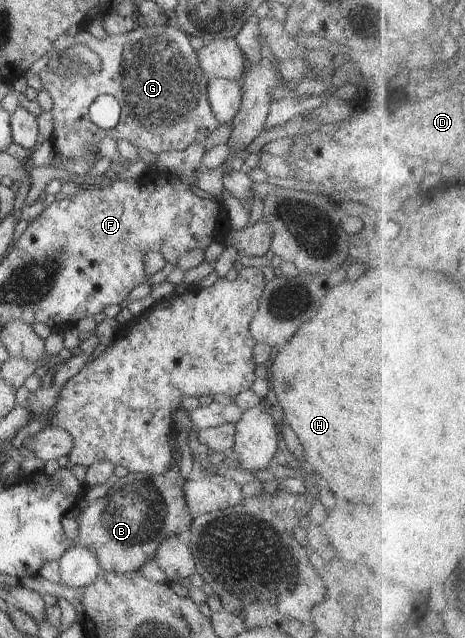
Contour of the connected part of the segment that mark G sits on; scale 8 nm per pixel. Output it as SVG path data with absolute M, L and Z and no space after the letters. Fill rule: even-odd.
M161 21L132 29L124 35L106 35L98 39L82 29L75 36L62 34L53 43L53 49L49 55L59 50L70 47L70 43L87 45L97 57L100 63L94 71L83 72L82 76L58 76L48 69L39 72L43 88L50 94L53 101L53 130L50 141L55 149L66 159L73 160L82 157L85 152L93 152L100 159L98 145L104 137L111 137L116 141L126 139L136 147L146 148L156 155L164 152L184 151L190 144L202 144L208 135L219 127L220 123L212 111L207 97L207 85L209 79L200 67L197 51L190 44L190 36L178 28L175 23L162 23ZM102 94L115 97L121 105L122 115L120 121L113 127L103 130L95 126L88 117L89 107L92 102Z

